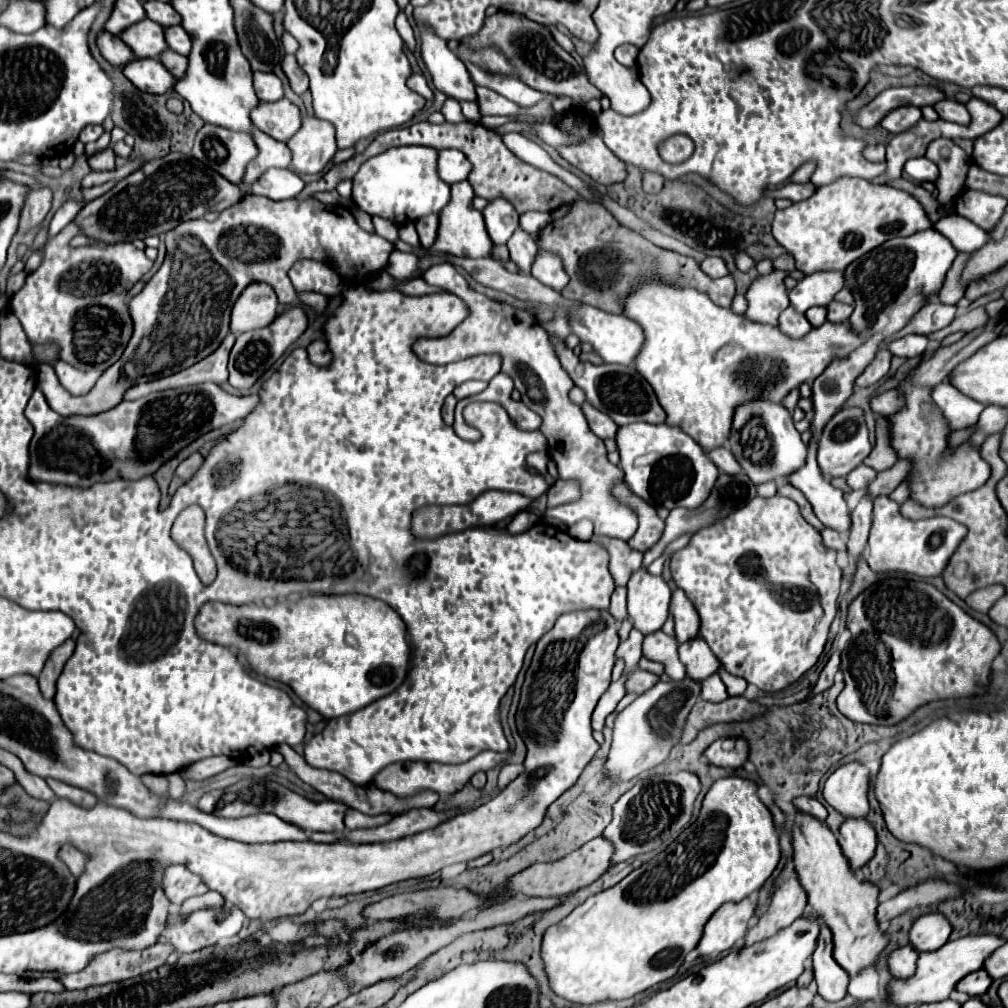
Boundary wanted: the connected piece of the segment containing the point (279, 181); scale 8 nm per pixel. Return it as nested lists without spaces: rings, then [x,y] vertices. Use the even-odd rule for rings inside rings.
[[[271,168],[257,182],[253,182],[249,190],[259,196],[283,200],[283,198],[295,198],[303,190],[303,186],[305,182],[295,172]]]

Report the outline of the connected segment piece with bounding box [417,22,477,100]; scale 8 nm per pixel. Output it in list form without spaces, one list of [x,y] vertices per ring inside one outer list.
[[[427,22],[417,24],[417,28],[421,36],[421,54],[435,88],[455,100],[475,100],[475,84],[459,56],[449,50],[447,40],[437,36]]]

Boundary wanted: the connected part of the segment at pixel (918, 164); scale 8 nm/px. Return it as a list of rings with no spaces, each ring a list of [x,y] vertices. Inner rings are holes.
[[[911,158],[905,162],[905,174],[915,182],[935,182],[939,176],[939,168],[929,158]]]

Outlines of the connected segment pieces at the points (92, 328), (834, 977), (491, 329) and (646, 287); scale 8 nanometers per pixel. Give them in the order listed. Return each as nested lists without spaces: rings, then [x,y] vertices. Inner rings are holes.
[[[71,222],[55,238],[51,238],[49,244],[45,244],[43,264],[35,272],[31,272],[25,280],[25,286],[11,296],[9,310],[19,318],[31,344],[55,344],[59,348],[59,360],[79,370],[103,372],[121,358],[133,334],[127,292],[143,278],[143,274],[151,270],[153,262],[145,256],[143,250],[137,250],[133,244],[65,248],[67,240],[71,240],[77,234],[77,226]]]
[[[827,926],[821,928],[817,950],[813,952],[813,972],[821,998],[825,998],[827,1002],[839,1002],[847,996],[849,976],[833,958],[833,938]]]
[[[447,262],[435,266],[435,270],[425,270],[423,280],[431,286],[457,294],[467,304],[469,316],[451,334],[443,338],[417,338],[413,344],[413,352],[429,364],[449,364],[477,354],[499,354],[503,360],[501,372],[513,378],[515,388],[521,392],[521,400],[527,400],[527,408],[531,408],[543,418],[541,432],[547,436],[549,456],[557,462],[559,478],[573,478],[581,484],[579,502],[547,508],[545,516],[555,518],[567,526],[587,518],[593,522],[597,536],[629,540],[637,530],[637,516],[631,508],[617,504],[617,500],[613,500],[611,496],[611,486],[615,484],[615,480],[623,478],[623,472],[607,460],[605,444],[589,430],[581,406],[569,400],[567,394],[575,384],[561,368],[555,348],[547,332],[537,324],[535,316],[521,310],[519,320],[515,306],[475,292],[469,282]]]
[[[641,254],[641,256],[651,264],[651,268],[645,270],[645,274],[639,278],[637,286],[629,294],[619,298],[623,314],[635,320],[645,332],[645,342],[633,364],[637,372],[641,372],[641,376],[645,376],[645,380],[649,380],[649,384],[657,392],[661,406],[667,410],[667,424],[681,424],[681,430],[693,436],[697,444],[705,446],[707,452],[709,448],[727,444],[729,424],[733,420],[733,408],[737,408],[741,400],[751,400],[753,396],[765,396],[769,400],[781,402],[799,384],[815,380],[827,368],[831,358],[847,356],[853,348],[857,348],[857,344],[861,344],[861,340],[857,340],[857,336],[849,332],[847,324],[833,324],[833,322],[827,322],[821,328],[813,328],[809,336],[801,340],[791,340],[779,328],[751,322],[745,316],[735,314],[731,308],[719,308],[705,292],[699,292],[697,288],[679,288],[665,282],[661,274],[655,272],[655,256],[651,254]]]

